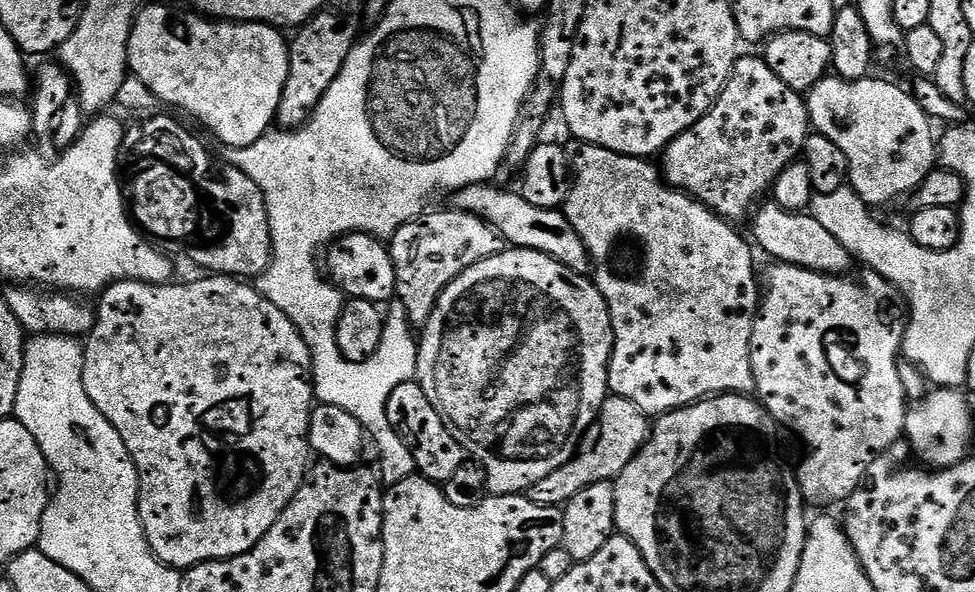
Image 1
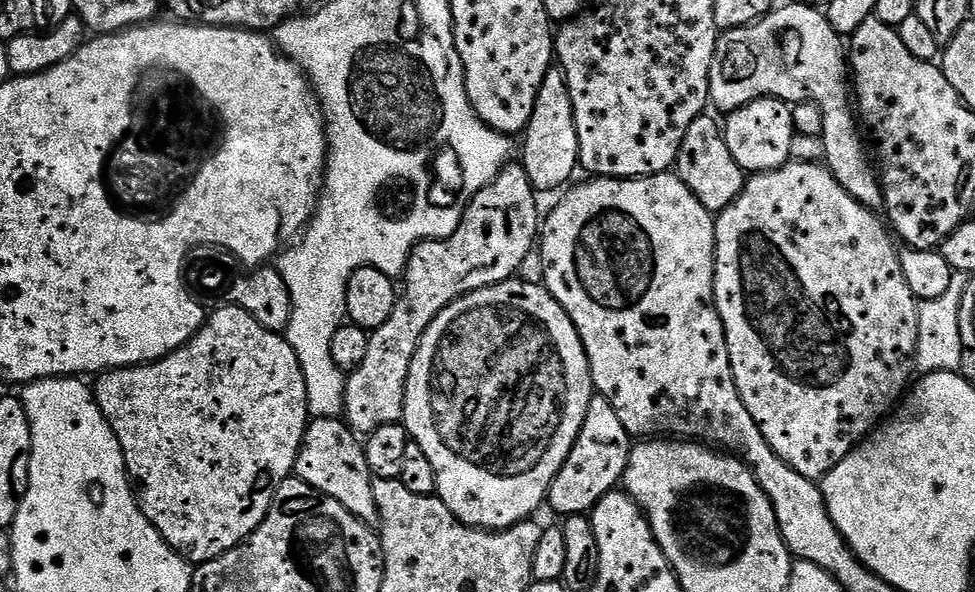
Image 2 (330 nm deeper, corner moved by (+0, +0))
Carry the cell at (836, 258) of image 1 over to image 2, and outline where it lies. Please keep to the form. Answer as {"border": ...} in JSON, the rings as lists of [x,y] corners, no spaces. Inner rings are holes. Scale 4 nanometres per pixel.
{"border":[[[711,114],[699,116],[690,130],[686,130],[686,138],[682,138],[682,150],[678,154],[674,165],[675,175],[680,181],[695,194],[698,202],[706,206],[706,210],[713,214],[719,214],[739,198],[741,190],[746,183],[744,169],[734,162],[730,150],[724,141],[721,125]]]}

